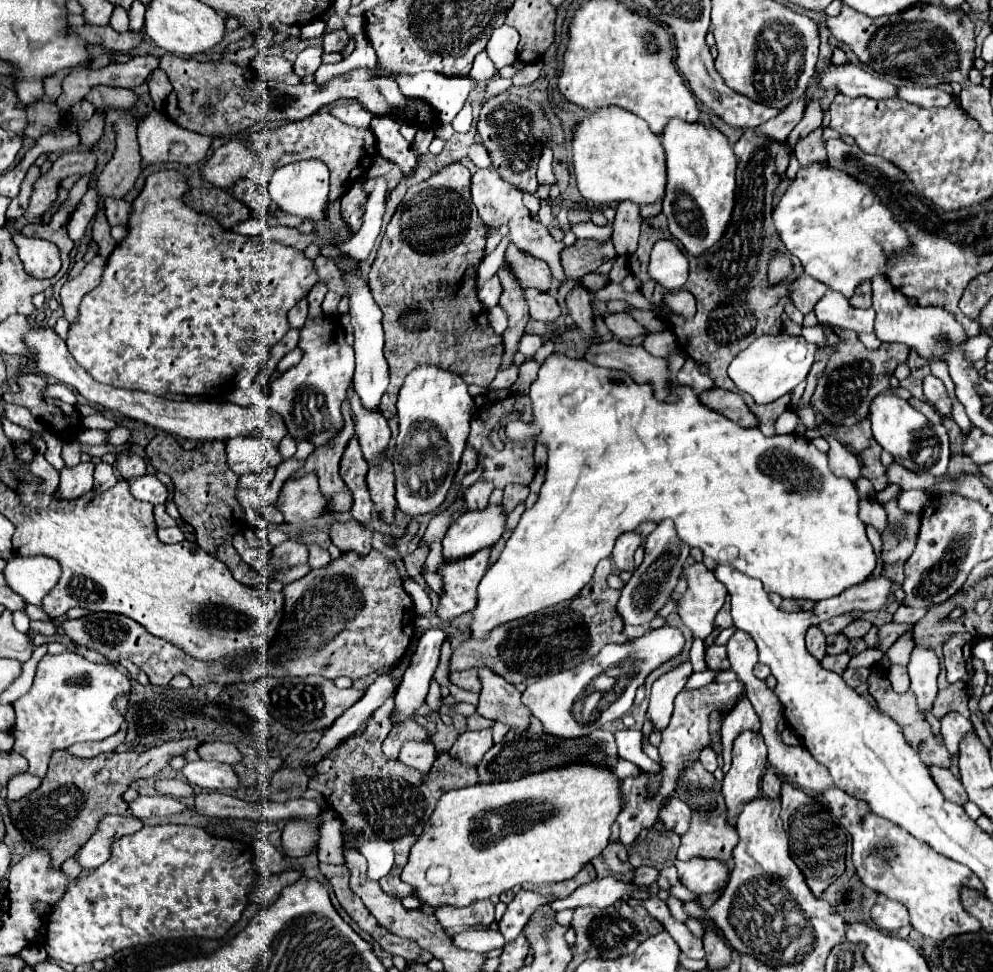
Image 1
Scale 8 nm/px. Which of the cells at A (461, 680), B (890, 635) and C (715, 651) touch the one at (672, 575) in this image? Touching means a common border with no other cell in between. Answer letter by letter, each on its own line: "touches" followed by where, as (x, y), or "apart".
A: apart
B: apart
C: apart

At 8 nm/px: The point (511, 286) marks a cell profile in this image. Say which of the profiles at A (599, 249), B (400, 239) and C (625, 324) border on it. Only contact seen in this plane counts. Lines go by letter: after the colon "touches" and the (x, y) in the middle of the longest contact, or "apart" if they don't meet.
A: apart
B: touches (501, 353)
C: apart

